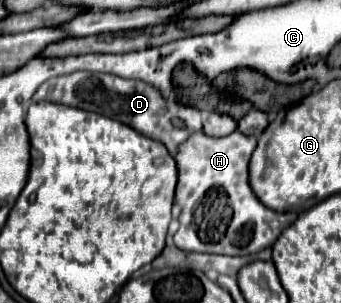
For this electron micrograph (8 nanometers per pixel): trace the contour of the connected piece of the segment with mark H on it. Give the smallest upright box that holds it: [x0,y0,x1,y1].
[174,131,296,255]

